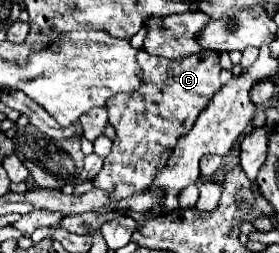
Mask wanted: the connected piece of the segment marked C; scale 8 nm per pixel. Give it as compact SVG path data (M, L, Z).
M141 50L139 66L143 80L141 88L131 96L119 94L107 102L109 122L113 124L117 138L103 160L103 170L93 180L93 188L103 190L111 200L109 210L99 210L101 216L115 210L119 200L149 188L155 174L167 164L177 140L193 128L199 112L207 108L221 88L219 54L213 50L183 60L165 60Z

